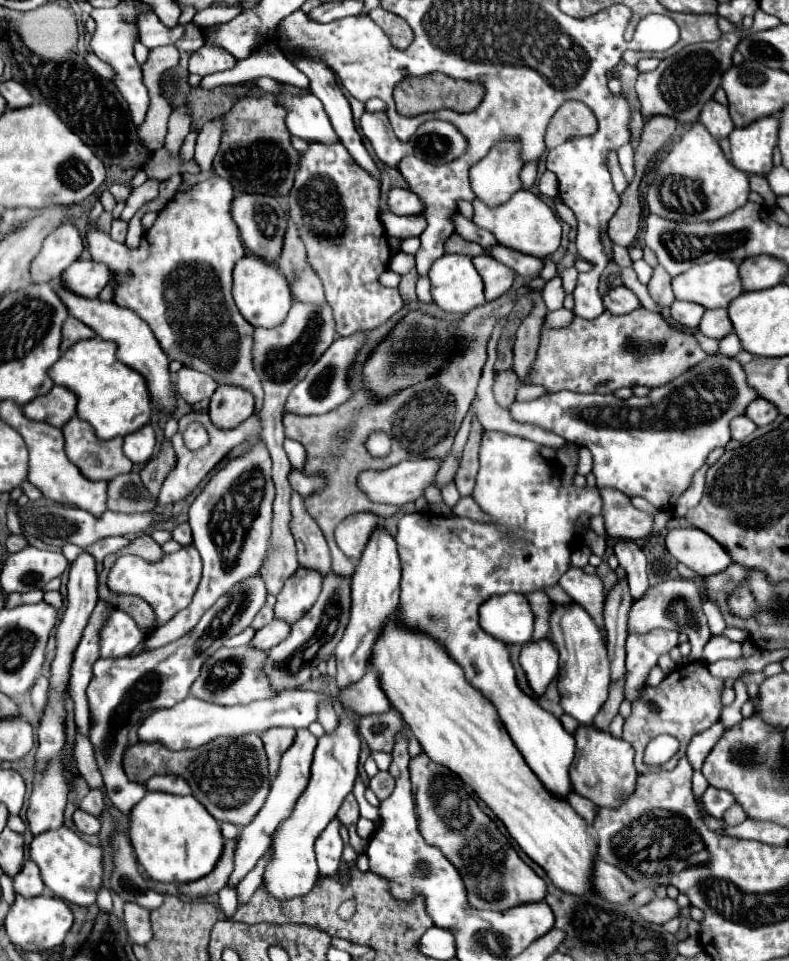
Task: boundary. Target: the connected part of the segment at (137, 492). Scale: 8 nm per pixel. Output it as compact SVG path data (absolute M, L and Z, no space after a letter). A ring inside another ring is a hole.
M138 469L116 475L108 483L108 509L116 513L142 513L154 511L158 507L158 499L146 491L140 481Z

